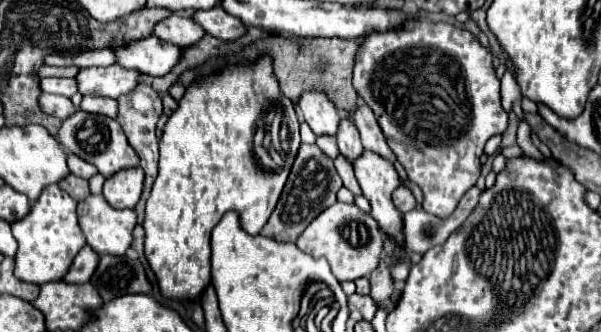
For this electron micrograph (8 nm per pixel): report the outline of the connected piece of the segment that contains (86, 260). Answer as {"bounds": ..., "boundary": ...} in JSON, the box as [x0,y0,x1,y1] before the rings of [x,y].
{"bounds":[64,245,100,283],"boundary":[[[88,245],[82,249],[82,253],[78,253],[78,257],[74,259],[74,265],[70,267],[70,273],[66,273],[64,281],[68,283],[88,283],[98,267],[100,255],[94,253]]]}

